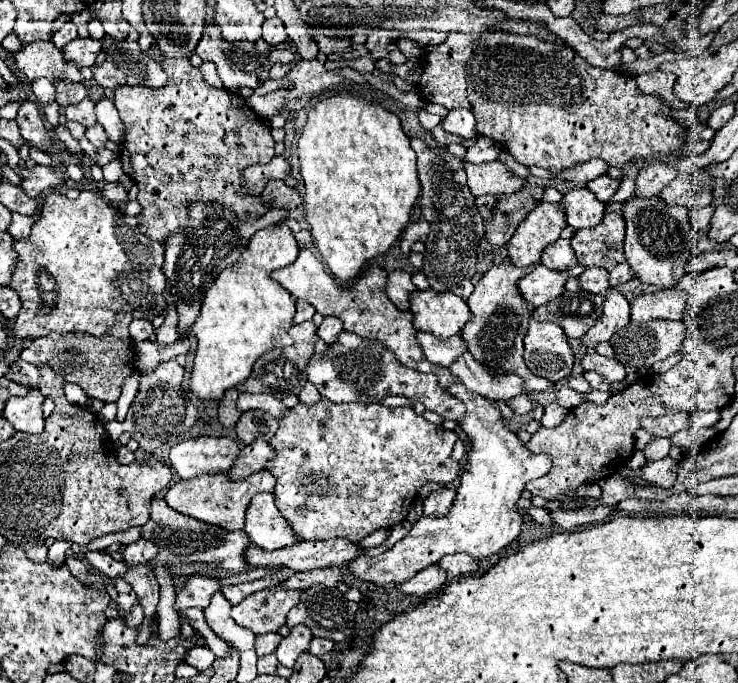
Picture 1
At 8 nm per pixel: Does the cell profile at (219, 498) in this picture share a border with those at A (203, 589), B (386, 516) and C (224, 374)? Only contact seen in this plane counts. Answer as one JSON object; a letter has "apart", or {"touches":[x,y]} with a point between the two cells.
{"A":"apart","B":{"touches":[273,476]},"C":"apart"}

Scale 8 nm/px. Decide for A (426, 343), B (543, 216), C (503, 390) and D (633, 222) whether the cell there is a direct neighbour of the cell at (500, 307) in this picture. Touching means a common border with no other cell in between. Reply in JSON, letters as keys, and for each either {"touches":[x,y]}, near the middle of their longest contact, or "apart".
{"A":{"touches":[464,340]},"B":{"touches":[517,265]},"C":{"touches":[494,372]},"D":"apart"}

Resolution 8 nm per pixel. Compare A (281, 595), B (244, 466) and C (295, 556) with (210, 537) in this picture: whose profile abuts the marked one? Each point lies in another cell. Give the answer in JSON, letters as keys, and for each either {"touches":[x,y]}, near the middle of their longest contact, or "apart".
{"A":"apart","B":"apart","C":{"touches":[244,556]}}

